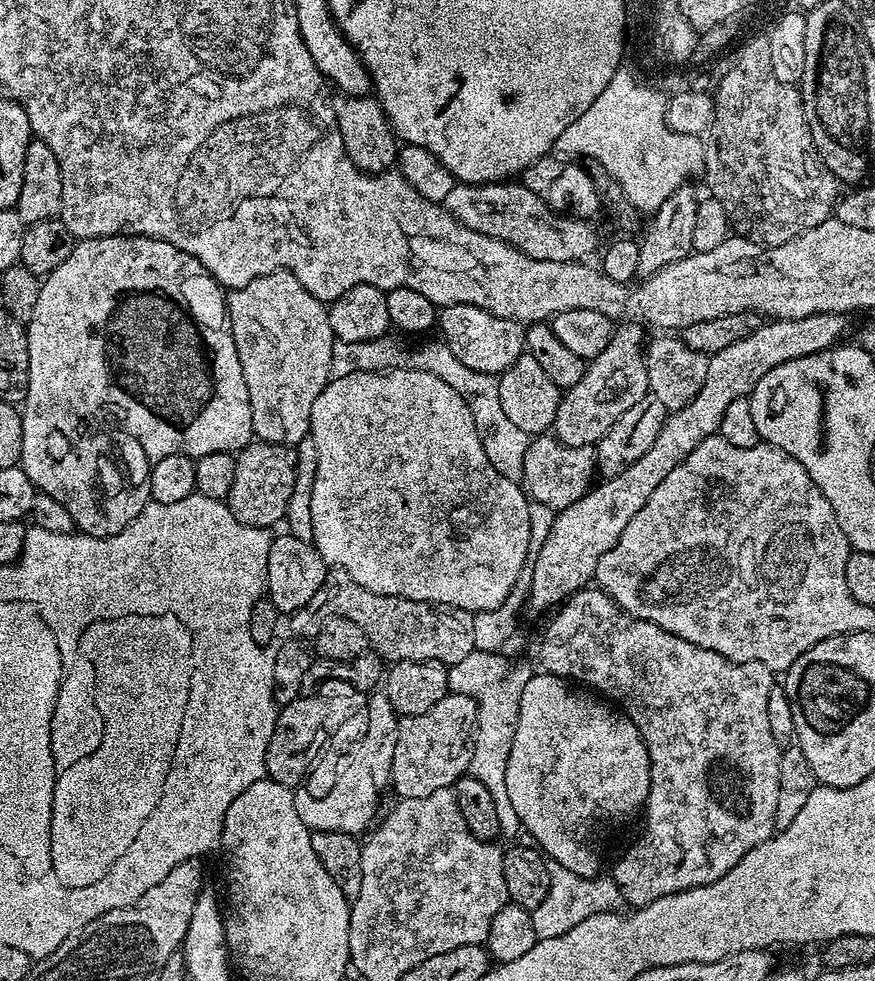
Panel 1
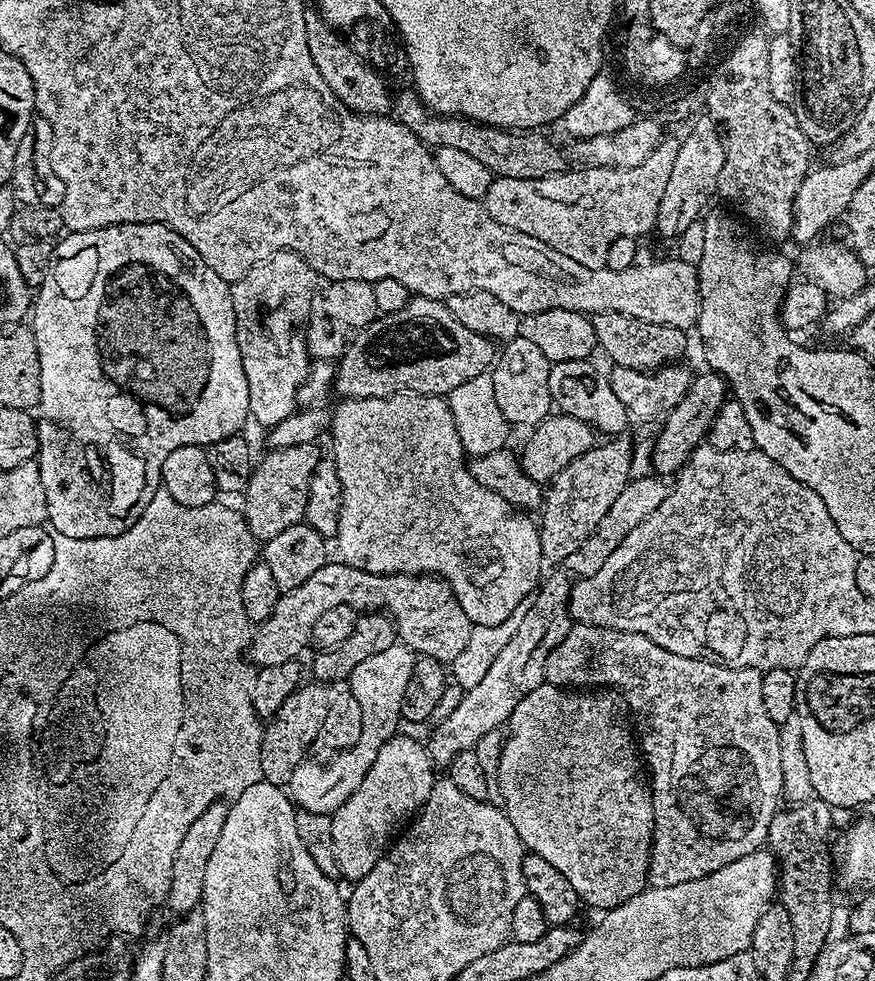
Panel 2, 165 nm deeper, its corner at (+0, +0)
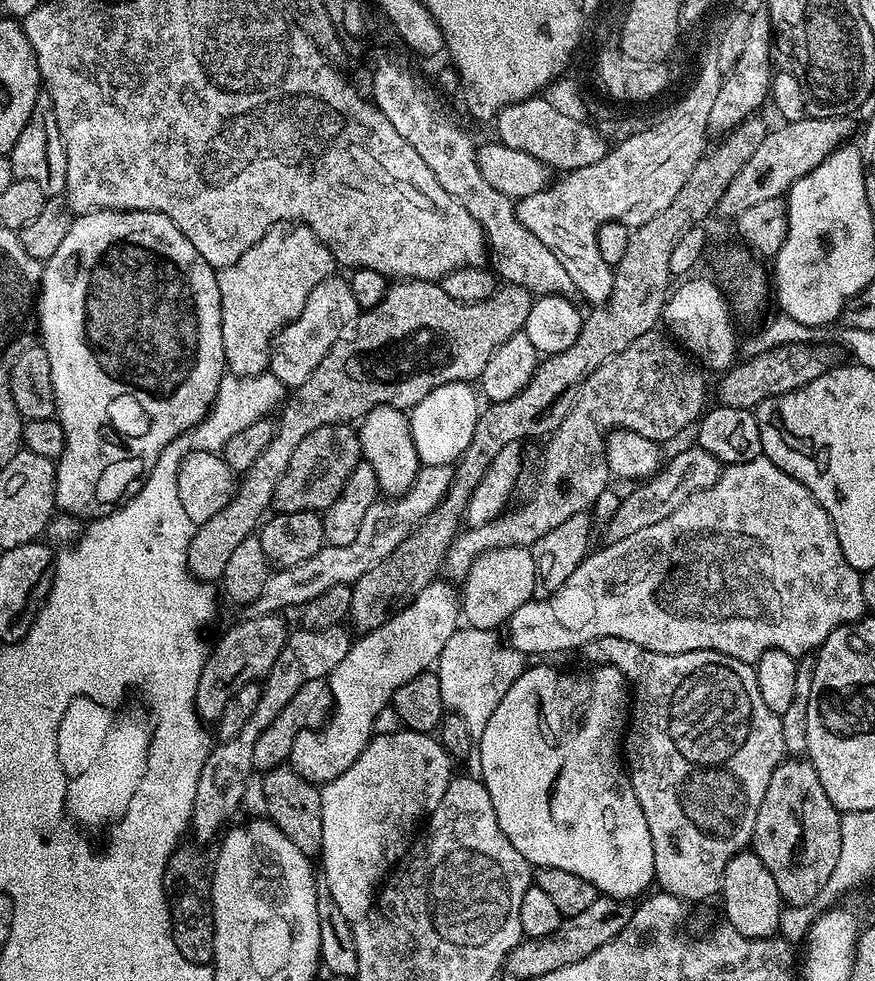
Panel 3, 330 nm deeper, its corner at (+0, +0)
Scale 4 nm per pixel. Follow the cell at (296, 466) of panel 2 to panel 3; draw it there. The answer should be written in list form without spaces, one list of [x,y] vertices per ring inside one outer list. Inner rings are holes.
[[[324,424],[314,434],[306,434],[295,448],[286,474],[278,482],[272,499],[275,511],[323,513],[342,494],[346,478],[350,478],[354,466],[361,462],[360,438],[352,424]]]

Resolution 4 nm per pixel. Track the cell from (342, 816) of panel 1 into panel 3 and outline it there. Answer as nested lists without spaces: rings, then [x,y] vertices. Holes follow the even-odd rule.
[[[437,578],[425,588],[419,589],[408,601],[408,605],[395,612],[385,624],[353,639],[349,652],[327,678],[328,689],[332,691],[330,715],[327,717],[329,720],[321,728],[309,726],[302,729],[298,738],[294,738],[294,746],[288,755],[290,767],[299,776],[317,786],[326,785],[334,778],[338,778],[338,774],[350,770],[358,754],[362,754],[362,750],[374,735],[372,723],[378,717],[378,712],[390,704],[398,686],[406,686],[410,678],[429,671],[437,663],[439,655],[442,654],[442,648],[449,641],[450,636],[456,632],[461,620],[462,596],[457,585],[447,579]]]

